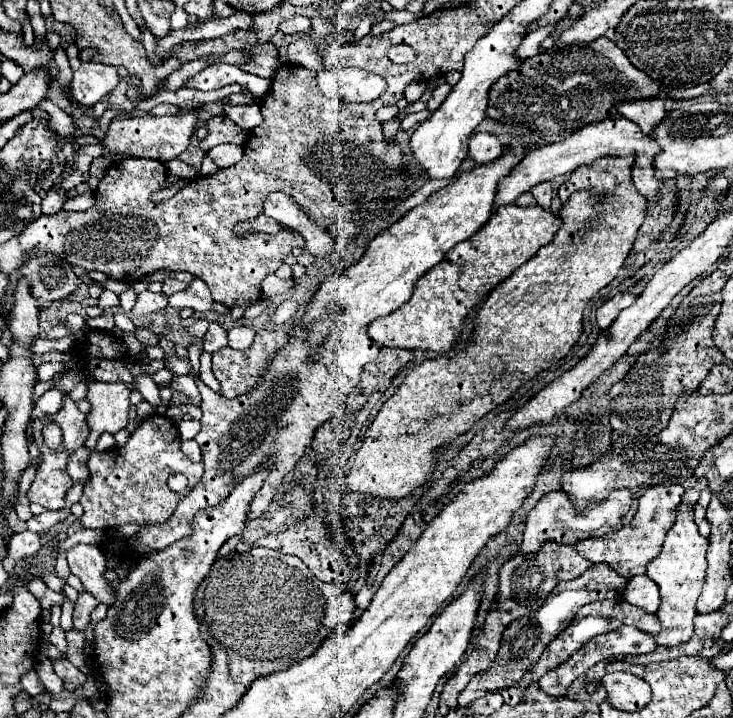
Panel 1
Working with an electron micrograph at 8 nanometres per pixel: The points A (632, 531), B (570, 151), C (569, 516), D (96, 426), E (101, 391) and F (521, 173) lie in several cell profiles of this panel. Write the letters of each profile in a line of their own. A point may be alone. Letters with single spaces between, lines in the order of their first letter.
A
B F
C
D E

